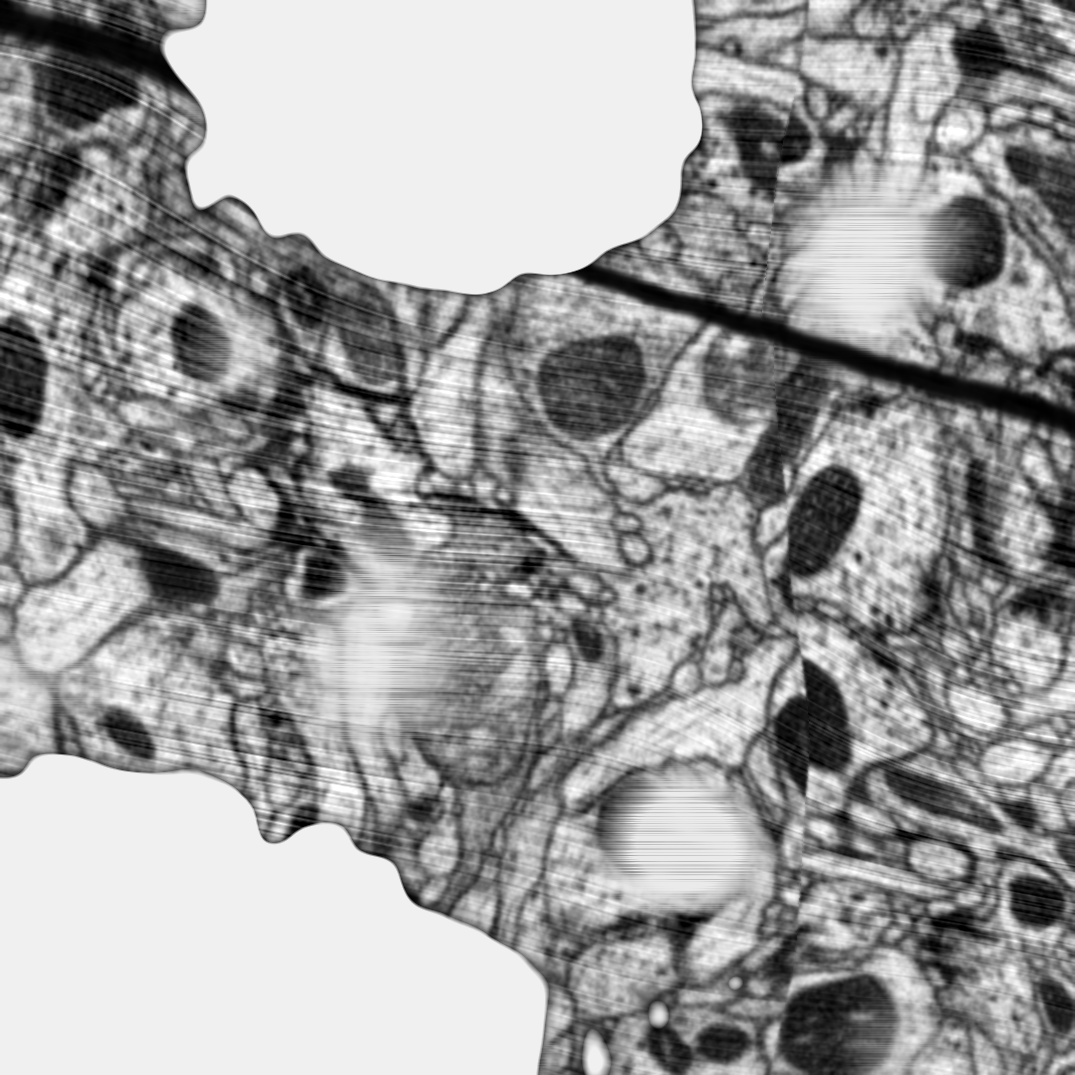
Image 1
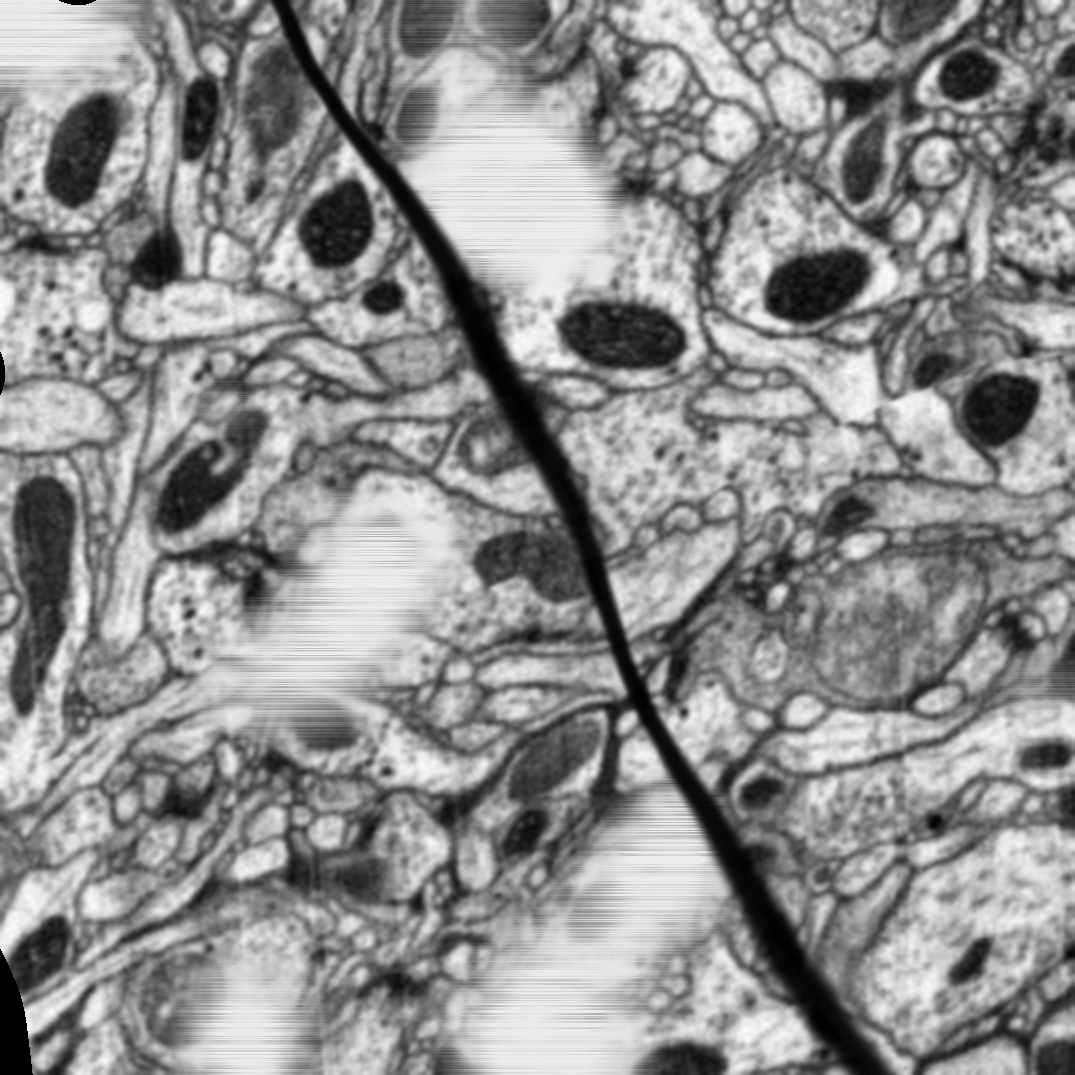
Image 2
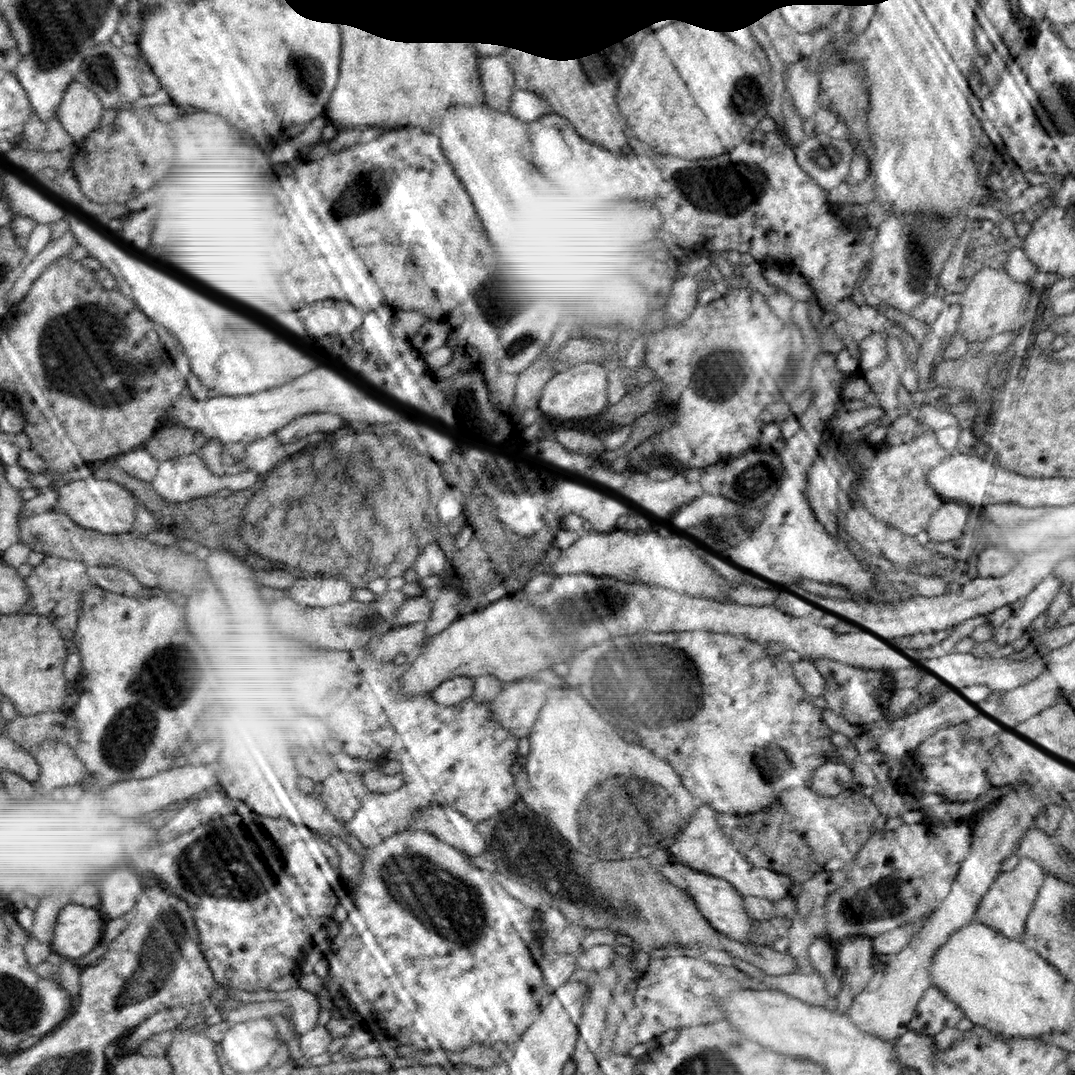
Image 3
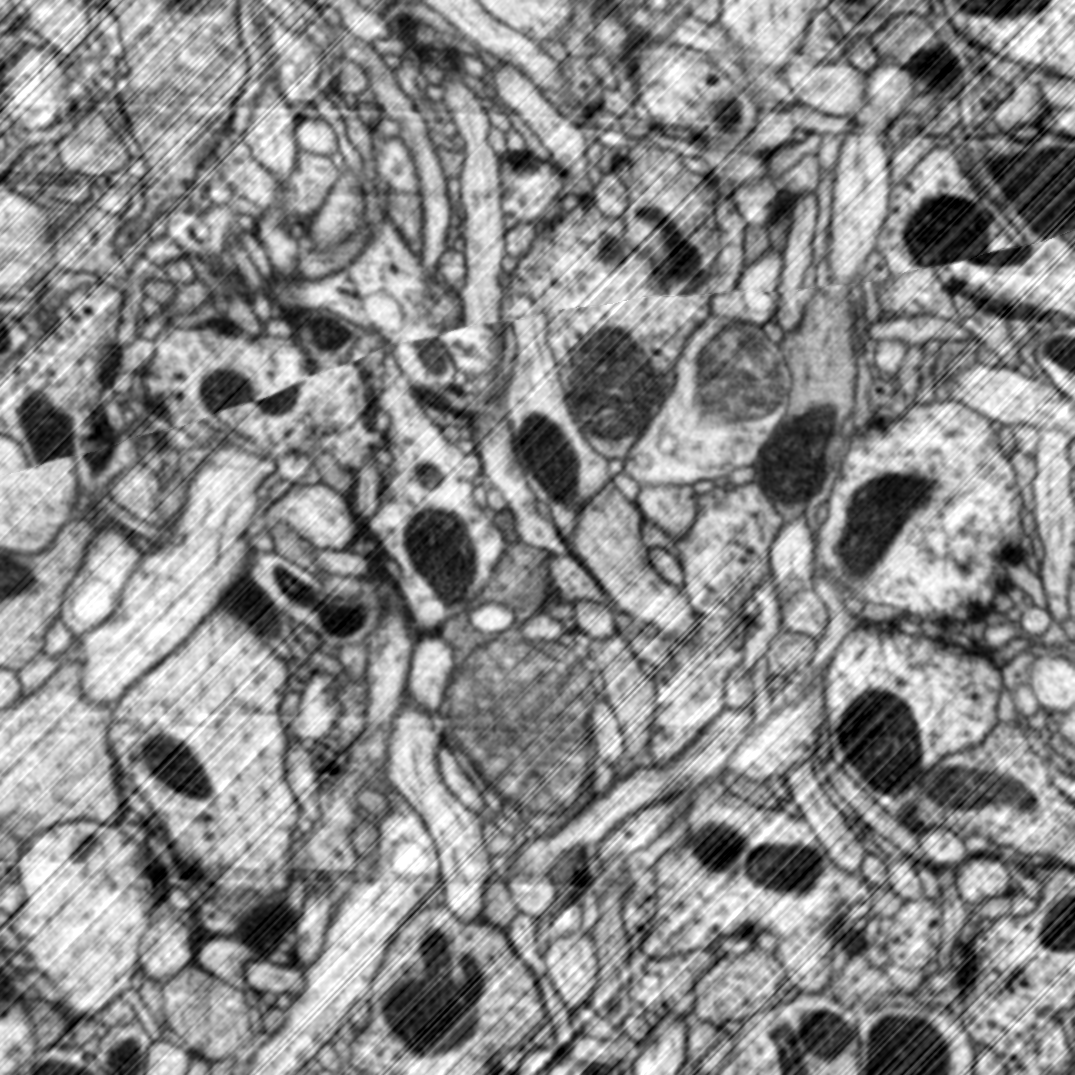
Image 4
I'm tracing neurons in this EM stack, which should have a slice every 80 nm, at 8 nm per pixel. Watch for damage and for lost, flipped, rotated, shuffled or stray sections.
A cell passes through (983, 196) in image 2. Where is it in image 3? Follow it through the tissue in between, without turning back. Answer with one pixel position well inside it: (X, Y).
(143, 682)

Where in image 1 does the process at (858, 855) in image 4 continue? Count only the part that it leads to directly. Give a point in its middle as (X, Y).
(721, 939)

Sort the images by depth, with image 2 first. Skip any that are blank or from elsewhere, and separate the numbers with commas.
2, 1, 3, 4

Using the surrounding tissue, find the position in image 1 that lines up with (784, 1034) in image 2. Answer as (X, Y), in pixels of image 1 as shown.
(39, 486)

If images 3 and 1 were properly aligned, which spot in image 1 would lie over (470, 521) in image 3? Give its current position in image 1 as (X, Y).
(459, 572)

